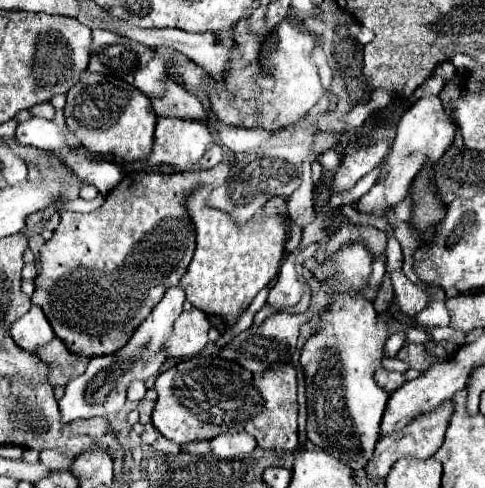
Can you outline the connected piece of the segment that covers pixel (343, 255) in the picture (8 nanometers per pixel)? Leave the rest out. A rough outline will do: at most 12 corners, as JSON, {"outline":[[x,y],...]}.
{"outline":[[362,242],[334,254],[336,280],[362,286],[372,256]]}

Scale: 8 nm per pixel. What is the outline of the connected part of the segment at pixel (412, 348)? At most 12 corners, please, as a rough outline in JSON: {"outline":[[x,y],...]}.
{"outline":[[424,344],[402,346],[398,356],[410,368],[428,370],[438,358]]}

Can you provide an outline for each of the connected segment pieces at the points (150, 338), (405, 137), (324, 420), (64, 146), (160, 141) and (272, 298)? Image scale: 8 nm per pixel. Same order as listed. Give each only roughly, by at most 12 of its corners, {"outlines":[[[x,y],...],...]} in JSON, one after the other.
{"outlines":[[[180,284],[112,356],[92,358],[58,402],[64,424],[124,408],[128,384],[166,360]],[[438,96],[420,98],[398,122],[380,180],[358,212],[380,216],[438,162],[456,126]],[[334,296],[302,350],[308,438],[364,470],[390,398],[388,334]],[[32,116],[18,124],[16,140],[66,158],[72,148],[54,120]],[[158,118],[148,162],[196,172],[212,144],[204,122]],[[290,254],[268,294],[268,304],[288,308],[300,302],[302,282]]]}

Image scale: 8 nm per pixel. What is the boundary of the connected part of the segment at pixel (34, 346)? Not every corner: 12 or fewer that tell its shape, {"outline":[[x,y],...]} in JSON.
{"outline":[[42,308],[14,320],[12,340],[36,352],[54,338]]}

